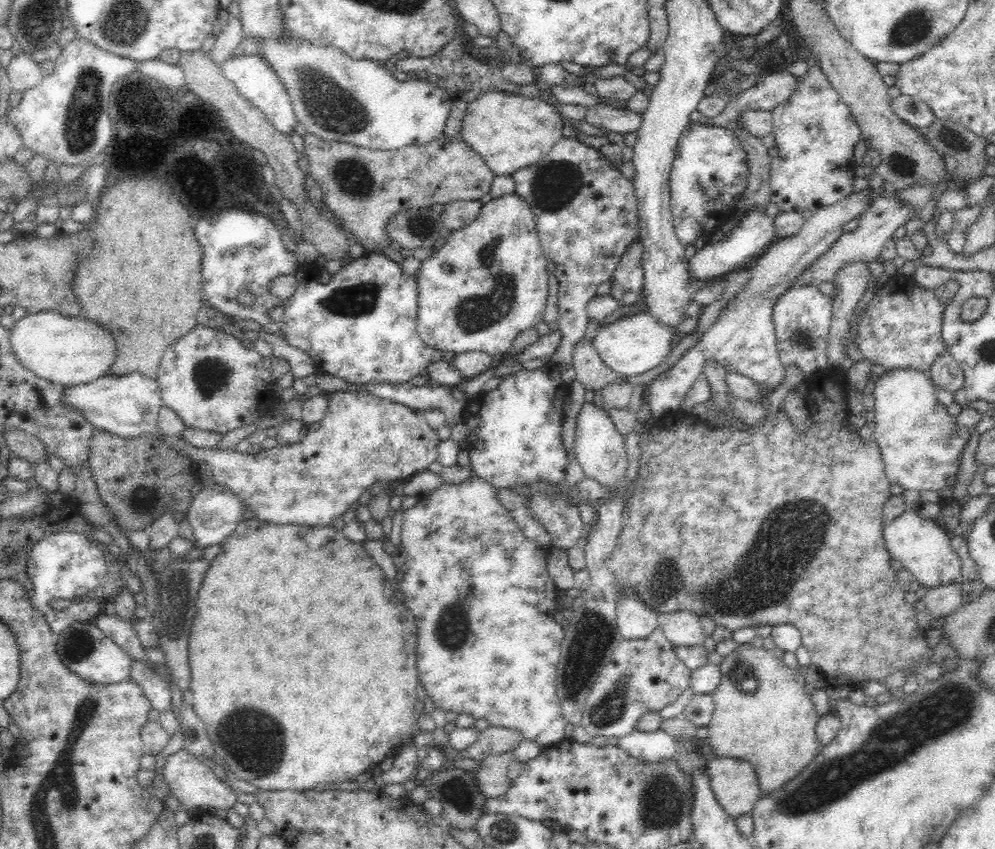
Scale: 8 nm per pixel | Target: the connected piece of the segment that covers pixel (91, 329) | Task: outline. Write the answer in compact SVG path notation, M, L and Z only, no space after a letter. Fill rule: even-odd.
M55 310L28 313L10 330L17 360L39 378L58 382L62 386L87 384L106 375L117 358L118 342L112 334L104 326L84 320L81 316L66 318Z

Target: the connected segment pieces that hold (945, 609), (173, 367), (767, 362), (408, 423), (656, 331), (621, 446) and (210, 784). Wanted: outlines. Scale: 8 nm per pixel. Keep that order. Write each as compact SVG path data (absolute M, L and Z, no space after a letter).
M950 582L927 590L923 600L932 619L944 618L963 606L961 585Z
M199 325L190 334L184 334L184 338L171 344L162 358L156 379L163 405L176 411L184 426L222 434L257 421L261 416L258 408L264 402L264 396L272 392L270 383L275 379L269 358L263 358L255 349L245 348L242 339L234 333Z
M870 187L859 192L852 191L845 199L819 208L811 214L794 236L770 243L756 256L747 268L750 278L727 302L716 322L700 338L698 344L690 348L668 372L660 374L648 387L643 387L648 392L651 416L656 420L664 414L679 410L679 405L696 378L704 372L704 364L708 361L720 364L727 372L747 376L756 384L773 389L783 384L786 368L780 363L777 354L777 337L772 316L776 300L796 282L798 274L802 274L804 268L814 264L816 258L824 254L824 250L834 246L834 242L842 236L843 226L854 218L858 219L878 197L880 191L874 192Z
M341 391L330 394L328 411L318 422L307 425L305 437L289 445L262 448L258 454L241 454L236 450L196 448L180 436L169 442L176 451L184 452L192 461L208 469L214 476L214 482L226 485L242 499L246 508L255 514L254 518L281 525L328 526L348 508L358 504L362 492L374 482L407 479L427 470L437 462L441 440L437 431L426 422L422 411L365 392Z
M646 311L623 317L617 322L602 327L592 340L594 349L610 370L619 376L637 376L660 366L676 343L673 330Z
M593 403L584 404L576 419L574 452L585 477L597 480L606 488L614 488L626 474L628 468L627 452L622 433L614 426L608 412Z
M182 748L178 752L171 754L162 768L161 781L165 790L170 792L178 799L181 809L192 808L200 811L201 808L231 809L237 803L238 792L228 783L224 783L210 767L204 763L200 757Z

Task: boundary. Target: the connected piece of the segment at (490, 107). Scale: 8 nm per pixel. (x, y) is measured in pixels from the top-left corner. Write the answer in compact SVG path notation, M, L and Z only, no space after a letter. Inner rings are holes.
M488 91L467 104L460 136L486 161L494 176L512 175L536 164L563 136L565 127L557 104L536 98Z

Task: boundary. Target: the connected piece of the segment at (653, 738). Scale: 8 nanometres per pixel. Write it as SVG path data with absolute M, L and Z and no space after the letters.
M634 729L630 734L619 738L617 745L634 759L642 759L650 764L675 758L678 753L676 740L662 729L654 732Z

